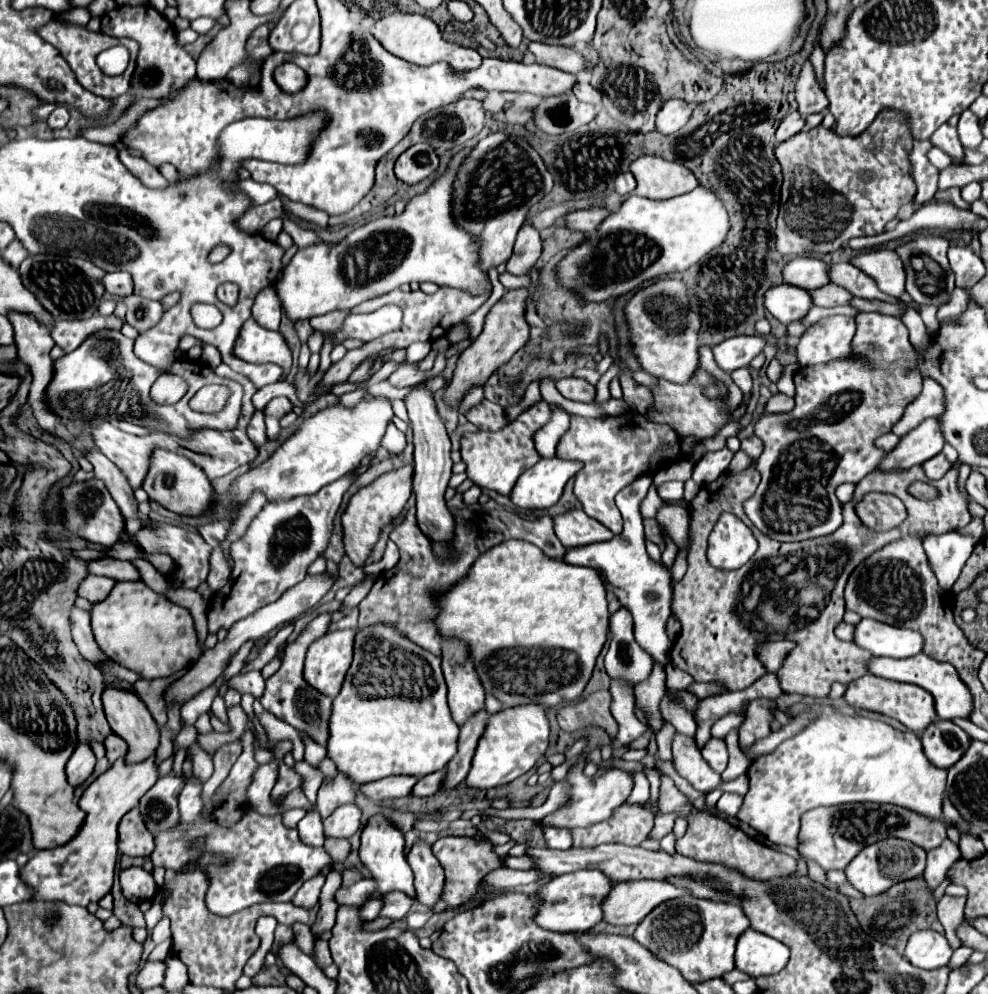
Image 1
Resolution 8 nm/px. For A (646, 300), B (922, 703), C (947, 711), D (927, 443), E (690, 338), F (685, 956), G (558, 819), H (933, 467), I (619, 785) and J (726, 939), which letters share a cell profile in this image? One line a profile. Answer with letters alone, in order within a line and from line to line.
A E
B
C
D
F J
G I
H

